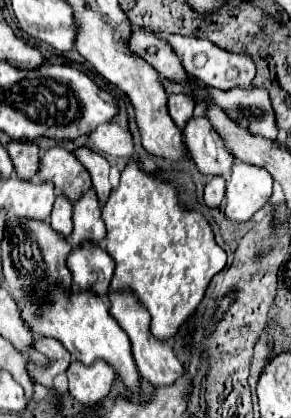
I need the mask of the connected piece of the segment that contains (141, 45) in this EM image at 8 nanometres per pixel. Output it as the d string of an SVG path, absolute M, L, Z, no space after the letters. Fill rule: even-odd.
M144 28L132 30L128 46L134 54L144 58L154 70L158 70L162 78L168 78L170 82L184 82L184 78L192 78L184 70L174 50L168 46L168 42L156 36L154 32L148 32Z

